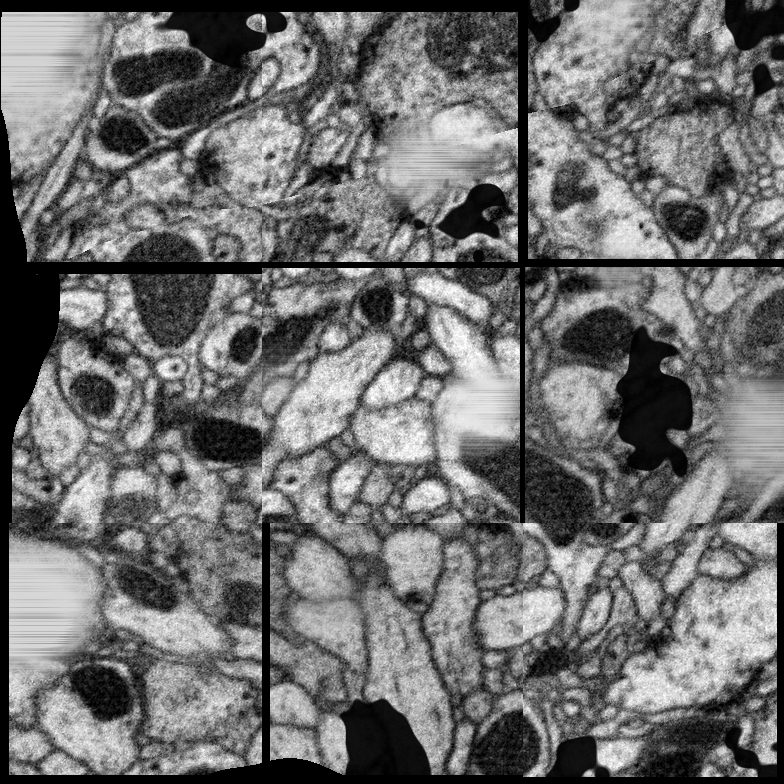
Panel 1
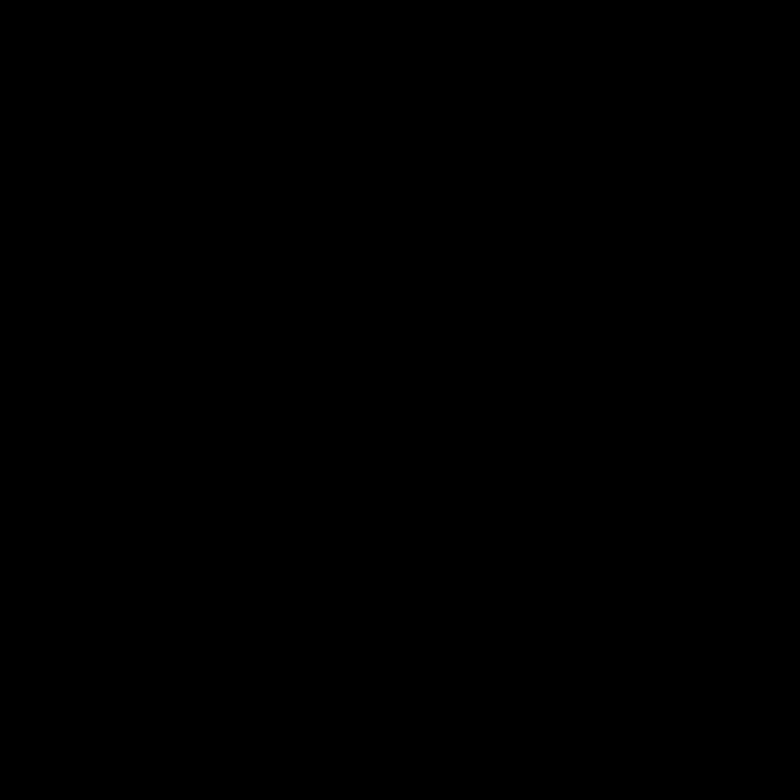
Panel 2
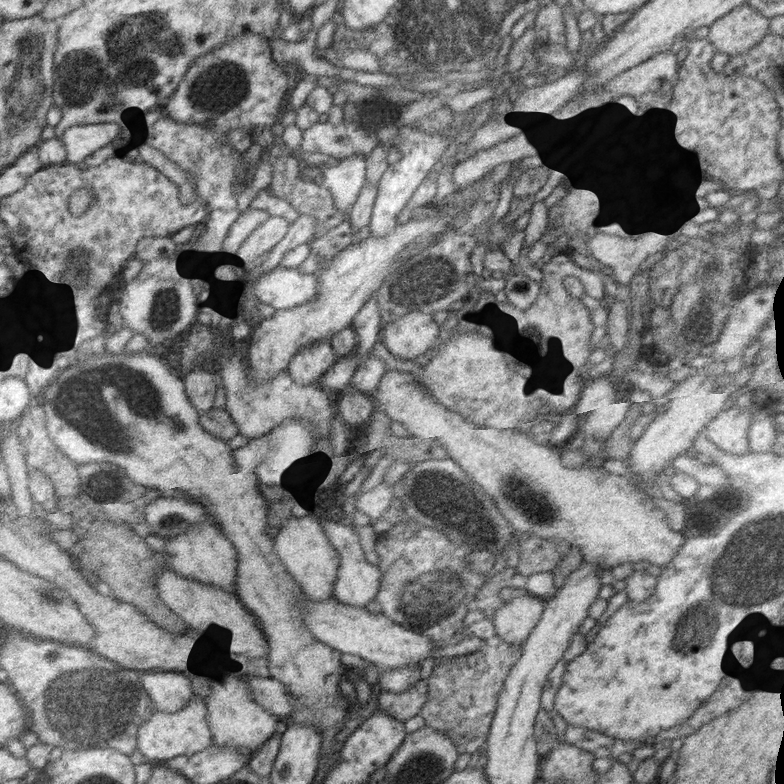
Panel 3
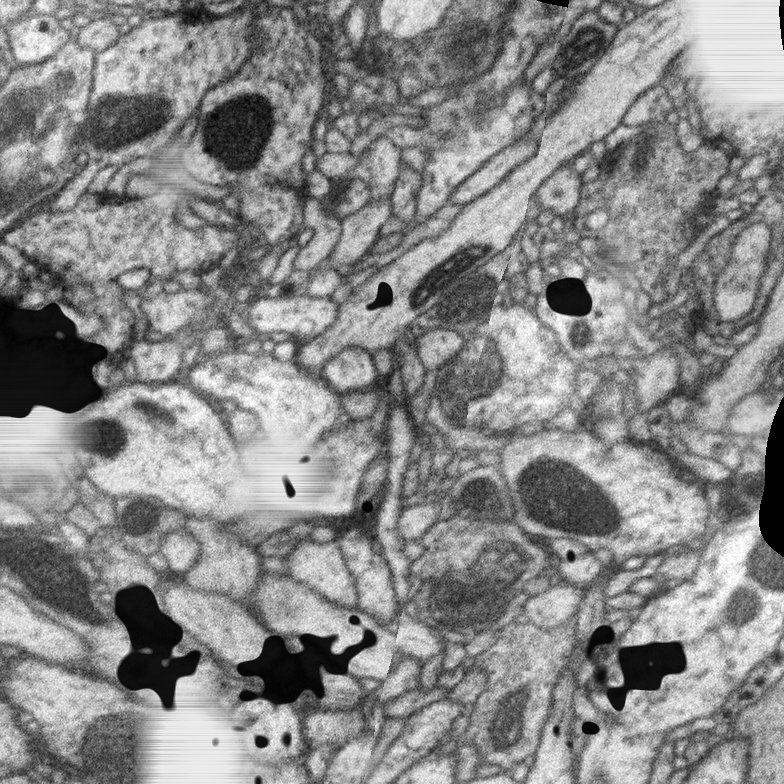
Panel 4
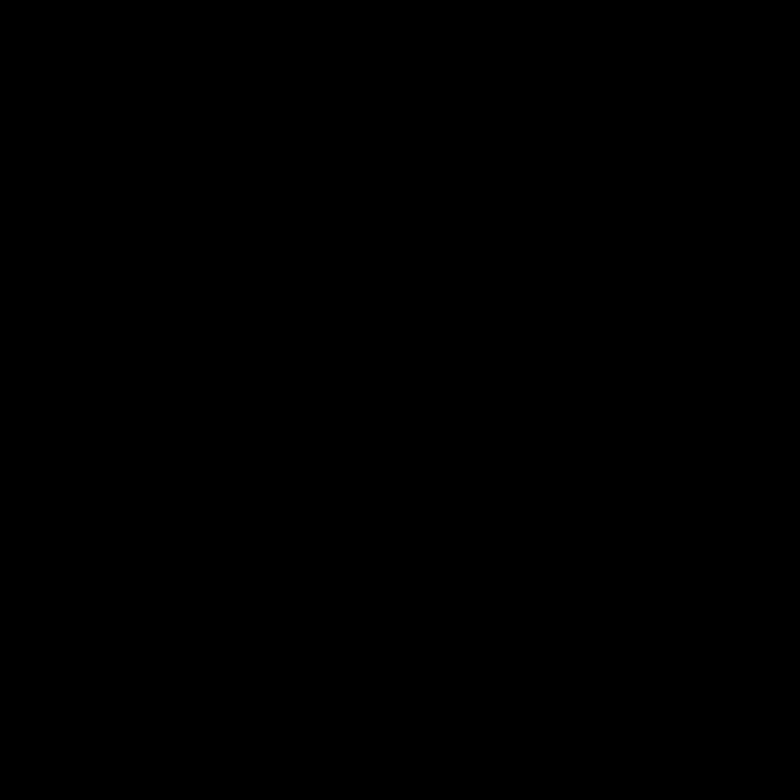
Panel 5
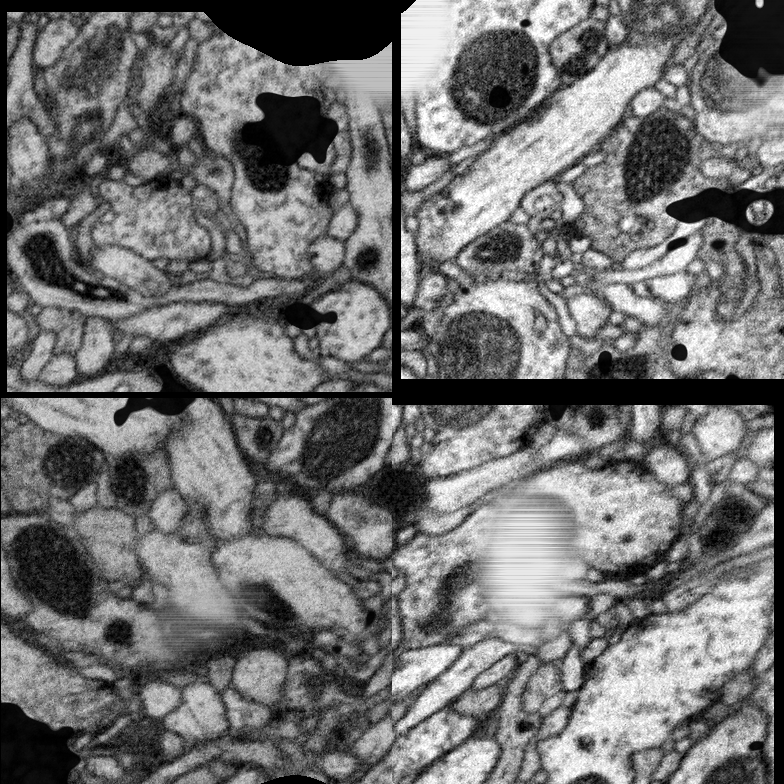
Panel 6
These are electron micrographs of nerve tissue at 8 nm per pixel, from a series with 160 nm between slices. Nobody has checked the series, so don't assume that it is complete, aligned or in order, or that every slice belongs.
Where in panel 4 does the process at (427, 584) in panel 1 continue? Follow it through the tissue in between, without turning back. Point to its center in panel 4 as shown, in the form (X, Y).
(323, 568)

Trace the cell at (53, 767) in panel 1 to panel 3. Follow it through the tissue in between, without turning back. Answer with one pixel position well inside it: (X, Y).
(2, 767)

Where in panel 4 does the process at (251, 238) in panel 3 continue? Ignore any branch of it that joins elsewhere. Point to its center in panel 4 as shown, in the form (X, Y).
(327, 229)

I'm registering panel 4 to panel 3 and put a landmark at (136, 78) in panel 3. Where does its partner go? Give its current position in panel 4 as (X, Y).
(160, 117)

